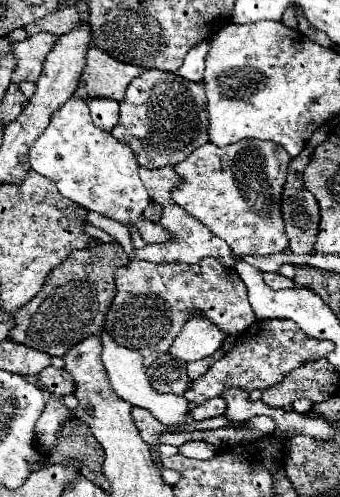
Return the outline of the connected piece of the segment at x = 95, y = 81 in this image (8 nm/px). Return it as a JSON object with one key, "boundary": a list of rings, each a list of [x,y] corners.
{"boundary":[[[97,46],[89,48],[87,66],[83,70],[79,88],[75,96],[87,98],[111,98],[121,102],[123,94],[133,78],[137,78],[145,68],[121,62]]]}

